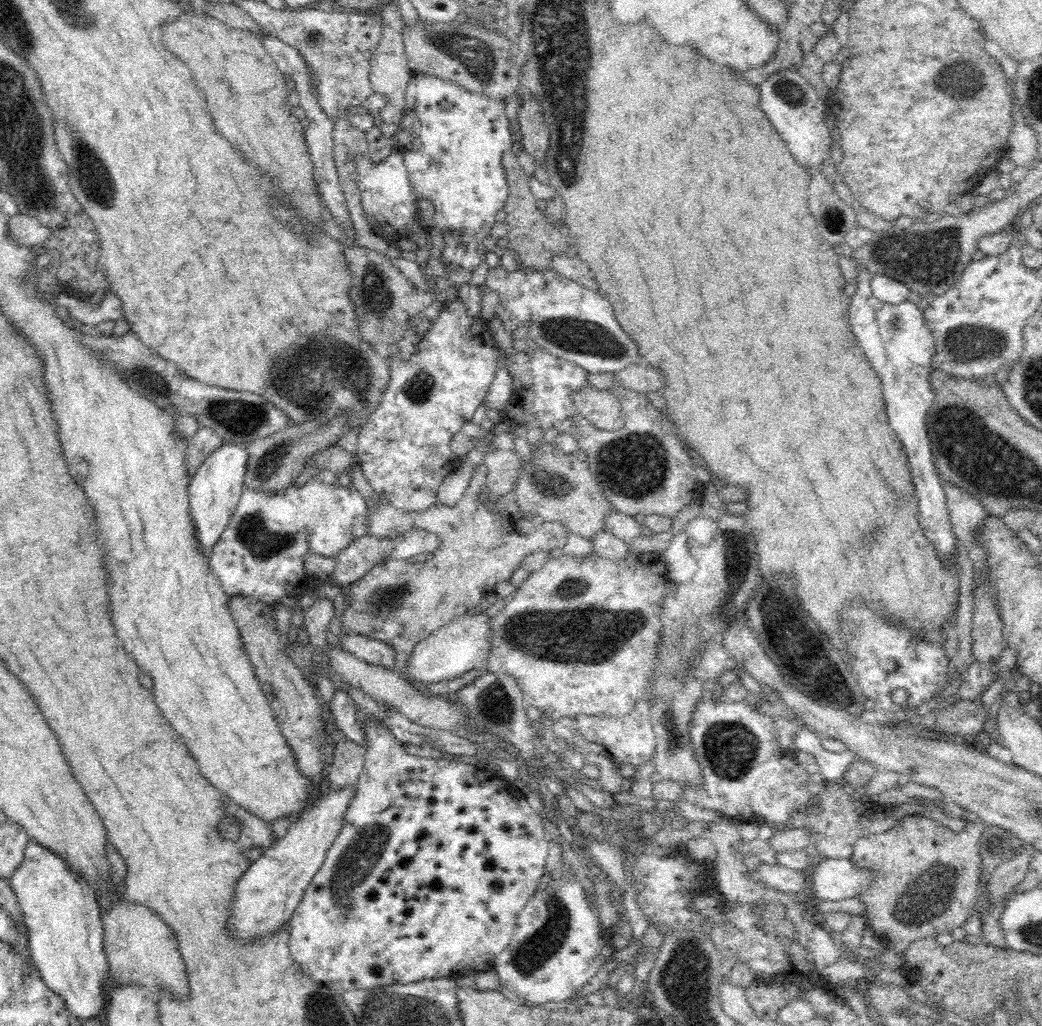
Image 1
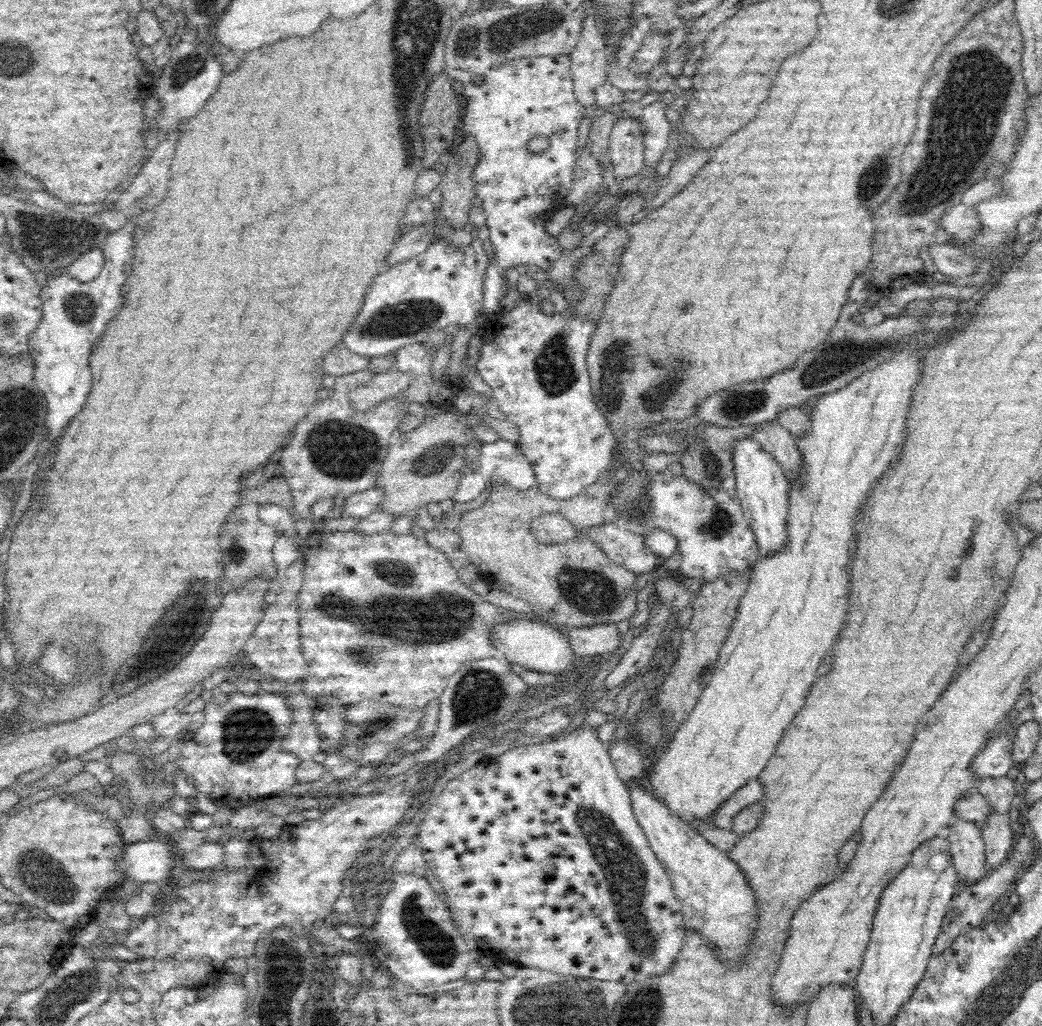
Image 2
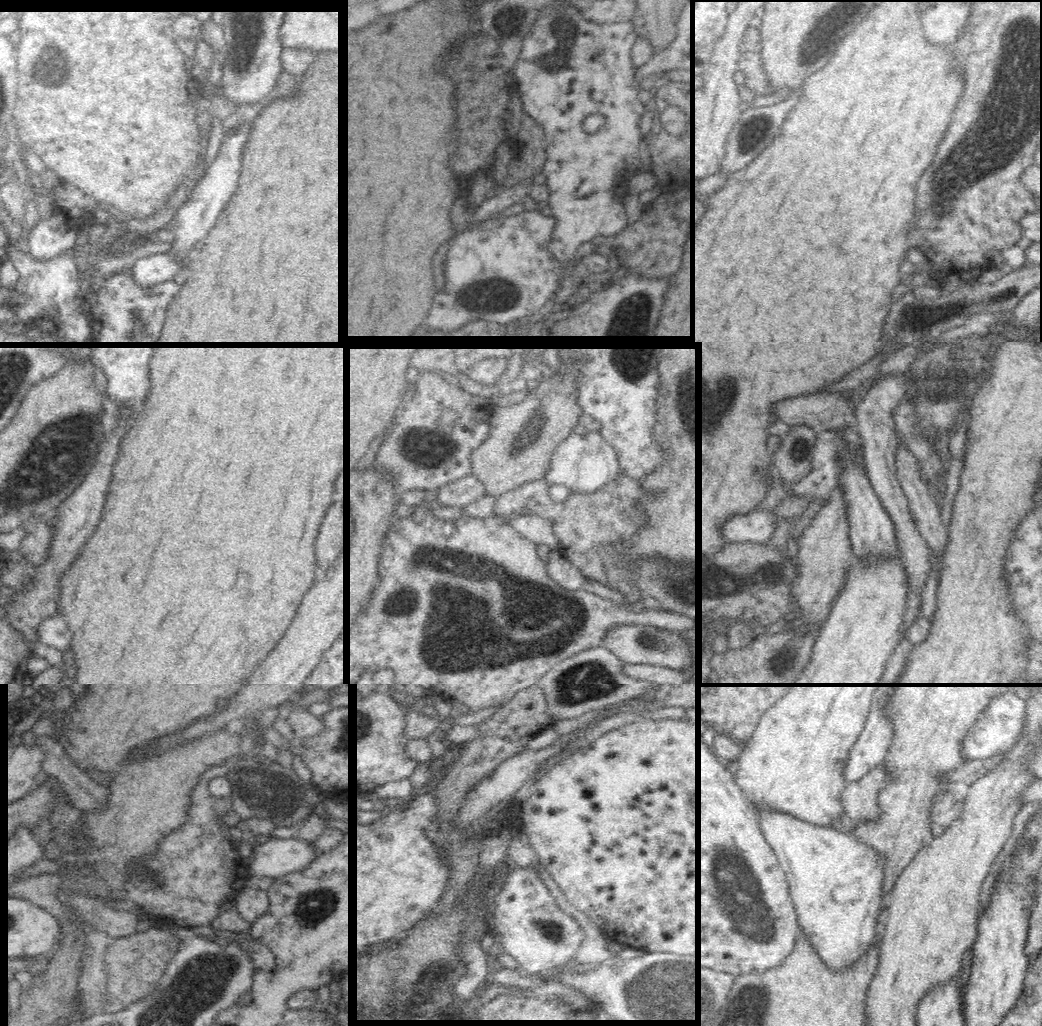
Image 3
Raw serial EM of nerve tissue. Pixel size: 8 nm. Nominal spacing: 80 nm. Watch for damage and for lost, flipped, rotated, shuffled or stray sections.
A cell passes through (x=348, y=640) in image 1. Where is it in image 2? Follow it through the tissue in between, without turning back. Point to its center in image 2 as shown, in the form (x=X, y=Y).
(x=383, y=618)

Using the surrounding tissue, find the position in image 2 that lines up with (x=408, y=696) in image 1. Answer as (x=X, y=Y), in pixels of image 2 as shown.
(x=563, y=682)

